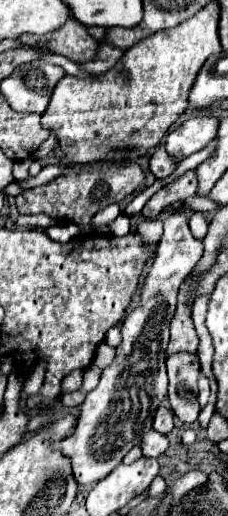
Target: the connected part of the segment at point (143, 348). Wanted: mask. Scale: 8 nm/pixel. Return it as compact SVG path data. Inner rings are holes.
M168 216L156 256L142 286L140 308L132 310L122 322L122 342L116 348L116 358L102 370L100 384L88 392L82 402L74 434L58 444L58 448L72 460L78 484L86 486L102 480L122 462L126 452L132 446L138 446L144 434L152 430L152 418L168 392L164 360L170 338L170 320L176 312L176 296L180 284L188 278L200 256L202 242L190 234L186 216Z

